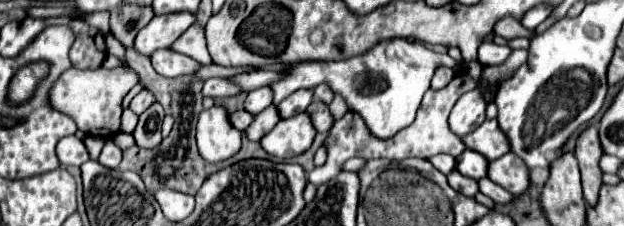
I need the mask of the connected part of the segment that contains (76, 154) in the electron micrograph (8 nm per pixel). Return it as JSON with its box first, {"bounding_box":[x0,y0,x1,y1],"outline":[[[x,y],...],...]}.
{"bounding_box":[56,135,90,165],"outline":[[[68,135],[68,137],[60,139],[56,153],[58,153],[58,159],[62,161],[62,165],[82,165],[90,159],[84,141],[80,141],[76,135]]]}

